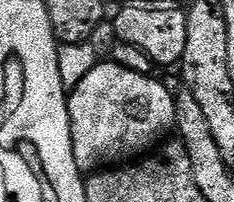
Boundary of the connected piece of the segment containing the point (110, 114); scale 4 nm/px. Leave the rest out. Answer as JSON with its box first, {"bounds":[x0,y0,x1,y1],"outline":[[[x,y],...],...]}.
{"bounds":[68,62,176,174],"outline":[[[100,62],[71,89],[68,113],[74,162],[78,162],[81,173],[91,174],[135,161],[151,153],[165,139],[163,136],[175,129],[176,96],[156,79],[155,75],[143,76],[115,62]]]}

